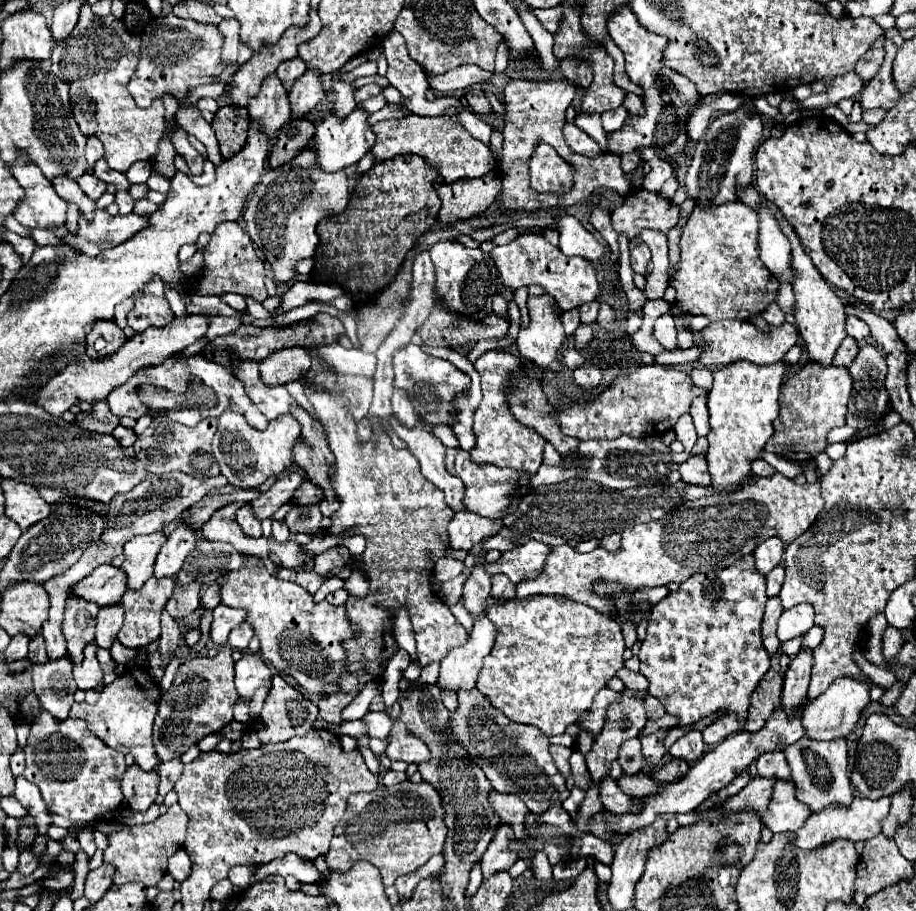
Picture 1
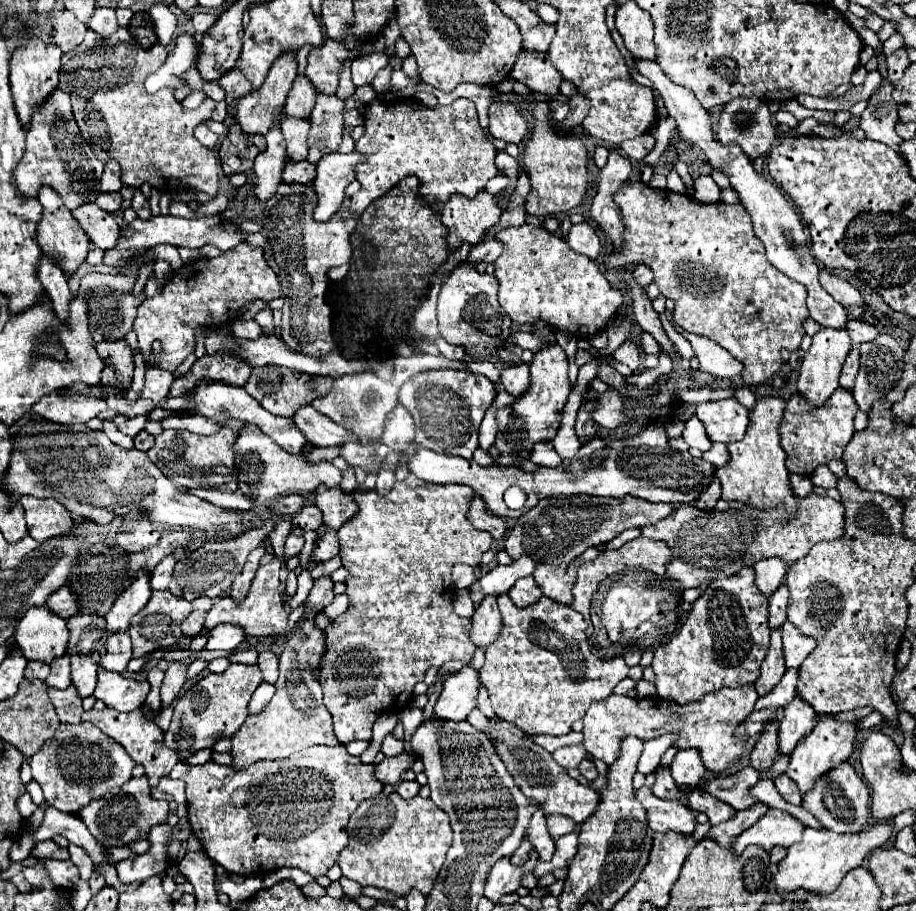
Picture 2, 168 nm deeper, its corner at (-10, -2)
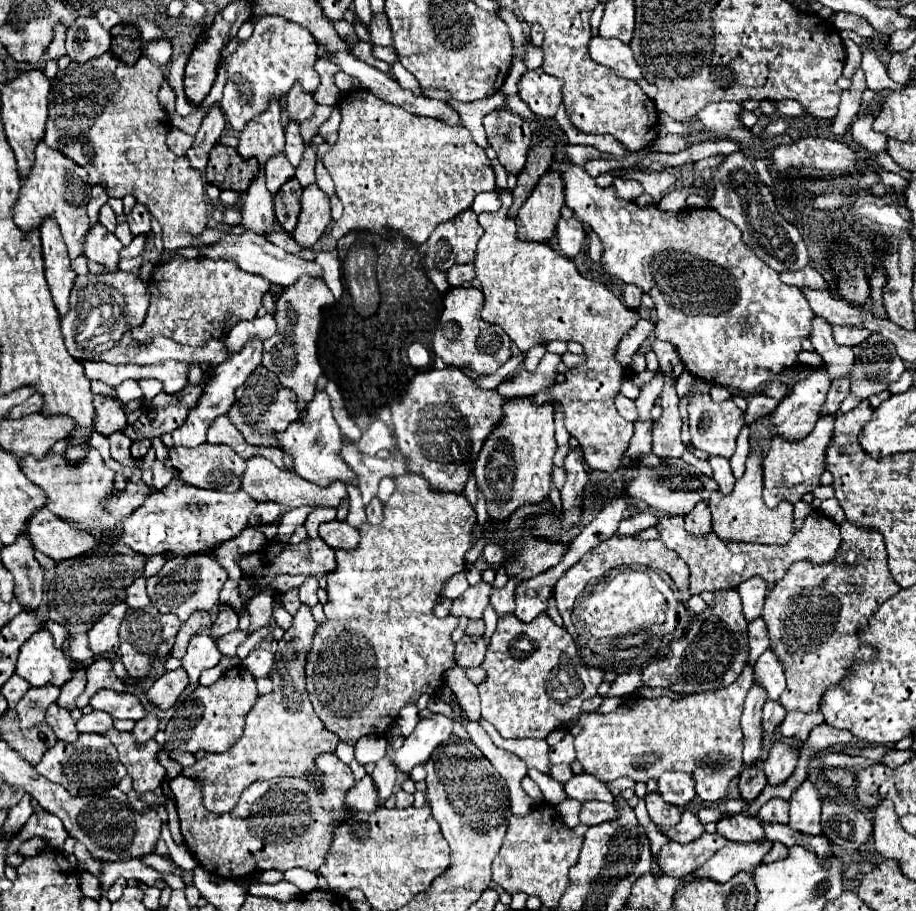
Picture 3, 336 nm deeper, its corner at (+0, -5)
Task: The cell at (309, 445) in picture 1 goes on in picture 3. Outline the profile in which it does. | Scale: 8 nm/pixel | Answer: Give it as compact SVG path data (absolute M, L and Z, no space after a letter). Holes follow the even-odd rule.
M333 520L333 522L323 522L319 526L319 536L331 546L331 548L355 548L359 544L359 530L353 528L345 520Z

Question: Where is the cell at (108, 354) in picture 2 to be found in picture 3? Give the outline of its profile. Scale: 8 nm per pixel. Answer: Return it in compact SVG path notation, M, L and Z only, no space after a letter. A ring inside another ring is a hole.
M97 394L93 398L93 404L95 404L95 412L97 412L97 418L95 418L95 430L97 432L111 436L113 432L123 430L127 426L127 416L115 398Z

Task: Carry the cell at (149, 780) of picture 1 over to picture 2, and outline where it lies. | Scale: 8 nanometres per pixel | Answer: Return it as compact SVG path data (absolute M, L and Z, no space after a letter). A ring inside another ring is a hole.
M137 777L127 781L123 787L117 787L115 793L107 793L105 797L99 797L85 805L77 815L87 825L87 829L101 841L105 847L125 847L133 841L147 839L149 829L153 825L161 825L169 817L169 803L167 801L155 801L149 795L151 787L147 783L147 777Z

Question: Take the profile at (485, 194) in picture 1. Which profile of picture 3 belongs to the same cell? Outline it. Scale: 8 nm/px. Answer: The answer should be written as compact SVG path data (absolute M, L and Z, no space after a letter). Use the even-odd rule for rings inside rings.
M471 208L455 220L443 222L425 242L425 268L449 270L453 264L475 260L475 246L483 236L483 228Z

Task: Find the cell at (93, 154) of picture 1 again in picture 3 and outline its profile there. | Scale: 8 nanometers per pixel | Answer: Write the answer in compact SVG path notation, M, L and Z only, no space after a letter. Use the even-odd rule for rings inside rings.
M93 186L91 190L91 200L87 204L87 212L89 212L89 218L91 218L91 224L97 222L97 214L99 214L99 208L109 200L107 196L107 190L103 186Z

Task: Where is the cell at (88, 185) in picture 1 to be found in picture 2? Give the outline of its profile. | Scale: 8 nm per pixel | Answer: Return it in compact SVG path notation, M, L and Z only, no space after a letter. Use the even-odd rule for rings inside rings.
M99 193L95 203L97 203L97 207L101 207L107 213L115 213L121 209L121 201L123 201L123 197L119 193Z

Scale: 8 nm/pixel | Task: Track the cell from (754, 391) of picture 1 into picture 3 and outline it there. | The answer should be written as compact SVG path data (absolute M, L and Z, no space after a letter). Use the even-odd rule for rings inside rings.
M759 444L751 446L747 456L745 474L735 482L731 494L721 494L719 490L711 492L711 518L713 532L723 540L735 542L757 542L757 544L785 544L793 536L793 504L781 500L775 508L767 508L763 502L763 450Z

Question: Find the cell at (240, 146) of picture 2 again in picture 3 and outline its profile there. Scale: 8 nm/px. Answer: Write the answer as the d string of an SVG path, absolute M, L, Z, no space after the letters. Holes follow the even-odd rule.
M217 144L209 156L205 180L219 190L245 192L257 172L259 164L255 160L243 160L235 148Z

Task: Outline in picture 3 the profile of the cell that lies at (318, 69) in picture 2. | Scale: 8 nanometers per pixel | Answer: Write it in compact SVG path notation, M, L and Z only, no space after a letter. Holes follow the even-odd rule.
M295 84L291 88L291 92L287 94L287 114L291 120L303 122L313 116L315 108L317 108L317 102L315 102L313 94L303 92L303 88L299 88L299 84Z

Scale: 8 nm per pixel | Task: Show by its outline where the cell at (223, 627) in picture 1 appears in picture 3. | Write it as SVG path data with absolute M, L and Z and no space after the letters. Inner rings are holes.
M193 636L189 640L187 654L183 656L183 668L189 674L189 680L197 684L201 670L213 668L221 660L221 652L217 648L217 642L211 636Z

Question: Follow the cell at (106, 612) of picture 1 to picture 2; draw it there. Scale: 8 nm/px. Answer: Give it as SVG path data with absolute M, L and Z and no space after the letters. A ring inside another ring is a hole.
M113 633L113 637L107 639L107 655L101 659L101 667L105 671L123 673L127 669L127 663L131 659L131 639L129 633Z

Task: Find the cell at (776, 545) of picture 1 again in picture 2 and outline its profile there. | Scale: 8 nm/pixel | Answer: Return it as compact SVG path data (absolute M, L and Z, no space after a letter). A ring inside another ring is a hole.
M775 557L775 559L757 561L757 565L753 565L753 571L755 571L757 589L765 597L771 597L777 591L777 587L783 583L787 565L785 565L785 561L777 561L777 557Z

